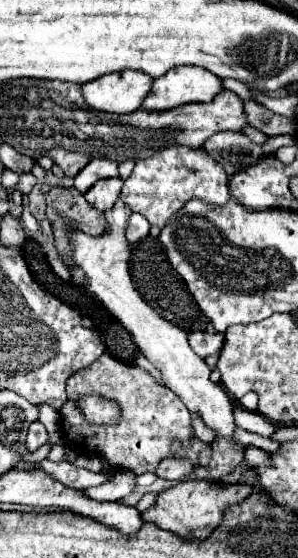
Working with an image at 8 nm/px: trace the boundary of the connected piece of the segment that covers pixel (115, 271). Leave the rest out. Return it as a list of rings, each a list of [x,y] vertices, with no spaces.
[[[116,203],[112,209],[106,211],[106,219],[110,225],[110,231],[102,237],[90,237],[84,233],[70,233],[70,245],[74,249],[74,261],[84,269],[88,291],[94,293],[100,303],[132,333],[136,345],[140,347],[142,355],[160,369],[162,379],[170,391],[174,391],[180,401],[190,409],[190,413],[198,415],[216,435],[220,437],[232,437],[236,425],[234,425],[234,413],[232,413],[232,399],[228,393],[210,381],[210,369],[202,357],[198,357],[190,345],[188,335],[172,325],[170,321],[162,319],[158,313],[154,313],[148,303],[138,295],[134,289],[130,271],[128,271],[128,259],[130,259],[130,245],[124,237],[126,223],[130,217],[130,207],[126,203]]]

